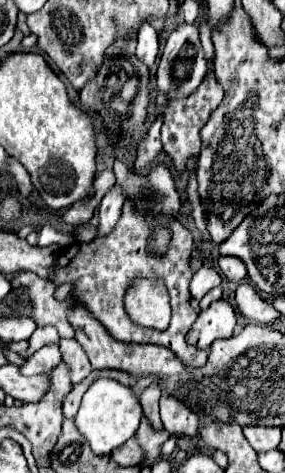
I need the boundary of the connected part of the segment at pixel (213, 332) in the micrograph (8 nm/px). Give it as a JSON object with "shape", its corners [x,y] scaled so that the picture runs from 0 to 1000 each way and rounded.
{"shape":[[[754,634],[698,664],[656,706],[656,723],[691,736],[733,736],[761,715],[804,715],[825,693],[825,655],[796,634]]]}

